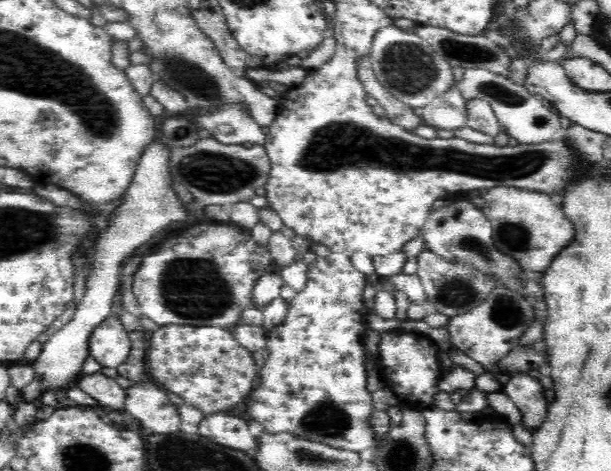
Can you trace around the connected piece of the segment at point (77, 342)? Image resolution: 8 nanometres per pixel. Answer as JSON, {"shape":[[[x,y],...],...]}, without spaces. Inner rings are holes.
{"shape":[[[158,142],[149,144],[144,150],[134,178],[125,191],[124,204],[118,206],[118,210],[110,218],[110,226],[98,238],[94,272],[90,274],[88,284],[85,284],[85,293],[77,304],[75,314],[60,330],[50,336],[46,344],[43,344],[40,356],[33,361],[34,380],[20,389],[23,393],[23,404],[28,400],[33,402],[36,398],[40,398],[46,389],[55,391],[78,380],[78,376],[82,374],[82,364],[89,357],[89,343],[94,330],[112,314],[110,308],[116,292],[116,284],[119,282],[121,266],[136,248],[150,242],[153,236],[159,235],[169,225],[184,221],[186,216],[184,204],[170,190],[172,175],[168,158],[170,158],[170,150]]]}

